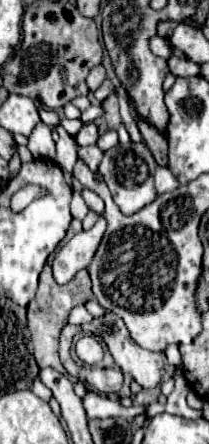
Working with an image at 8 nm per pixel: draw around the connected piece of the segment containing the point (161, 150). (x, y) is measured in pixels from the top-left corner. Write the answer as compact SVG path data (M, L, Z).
M136 117L136 119L138 119L138 129L140 129L140 135L142 135L144 143L148 145L148 149L152 151L152 155L154 155L156 163L158 163L158 165L168 165L168 161L166 161L168 141L164 139L164 135L162 135L158 129L154 129L152 125L148 125L144 119L140 119L140 117Z

